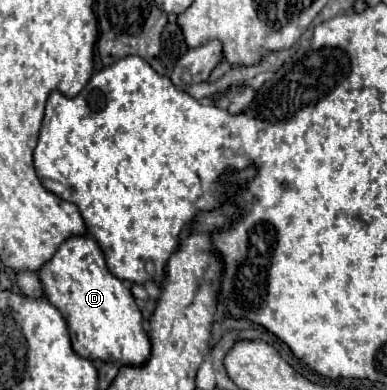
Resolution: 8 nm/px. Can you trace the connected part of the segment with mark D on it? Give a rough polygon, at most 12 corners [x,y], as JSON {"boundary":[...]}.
{"boundary":[[90,236],[40,268],[48,302],[88,360],[144,366],[132,292]]}

